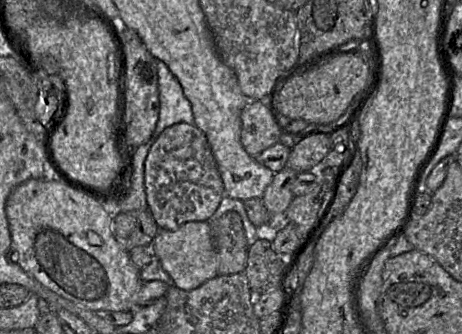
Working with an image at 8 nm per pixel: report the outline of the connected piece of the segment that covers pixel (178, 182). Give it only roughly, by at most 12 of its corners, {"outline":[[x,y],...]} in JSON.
{"outline":[[166,127],[145,160],[160,229],[208,221],[225,193],[205,134]]}

